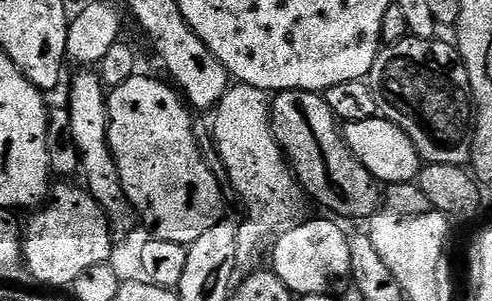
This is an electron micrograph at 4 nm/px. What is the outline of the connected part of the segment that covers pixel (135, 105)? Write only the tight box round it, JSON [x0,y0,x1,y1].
[107,75,223,247]

